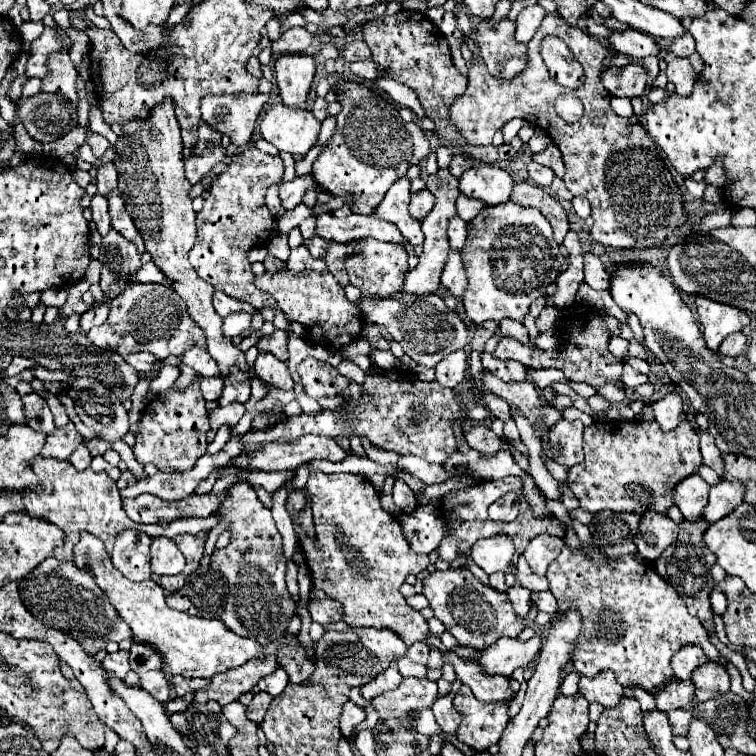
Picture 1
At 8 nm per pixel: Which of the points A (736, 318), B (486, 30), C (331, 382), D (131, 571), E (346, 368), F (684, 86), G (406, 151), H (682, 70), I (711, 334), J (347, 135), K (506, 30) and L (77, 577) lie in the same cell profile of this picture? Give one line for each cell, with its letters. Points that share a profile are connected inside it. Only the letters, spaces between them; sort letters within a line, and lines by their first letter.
A I
B K
C
D
E
F H
G J
L

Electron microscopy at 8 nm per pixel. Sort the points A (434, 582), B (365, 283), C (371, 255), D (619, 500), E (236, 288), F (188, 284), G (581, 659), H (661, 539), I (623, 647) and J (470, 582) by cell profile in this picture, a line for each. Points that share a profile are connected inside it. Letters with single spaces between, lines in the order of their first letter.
A J
B C
D
E
F
G I
H

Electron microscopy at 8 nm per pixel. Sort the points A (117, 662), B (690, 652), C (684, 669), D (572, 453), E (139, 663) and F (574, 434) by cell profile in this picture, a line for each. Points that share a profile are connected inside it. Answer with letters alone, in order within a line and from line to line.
A
B C
D F
E

